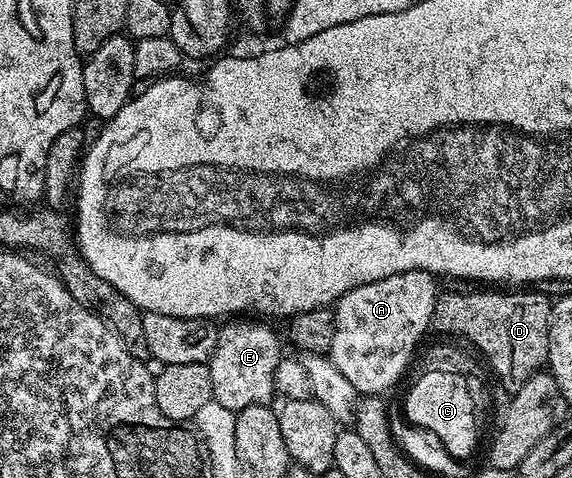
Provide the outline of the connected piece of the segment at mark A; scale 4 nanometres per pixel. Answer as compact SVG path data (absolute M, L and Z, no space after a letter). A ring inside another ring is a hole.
M410 270L397 276L385 276L385 280L361 284L334 303L335 331L329 357L337 372L341 372L341 376L345 376L345 380L349 380L349 384L353 384L353 388L360 395L386 395L386 390L397 385L399 377L406 372L415 349L416 354L420 349L419 341L422 340L423 333L427 329L430 331L433 326L437 297L435 282L436 279L424 270Z

